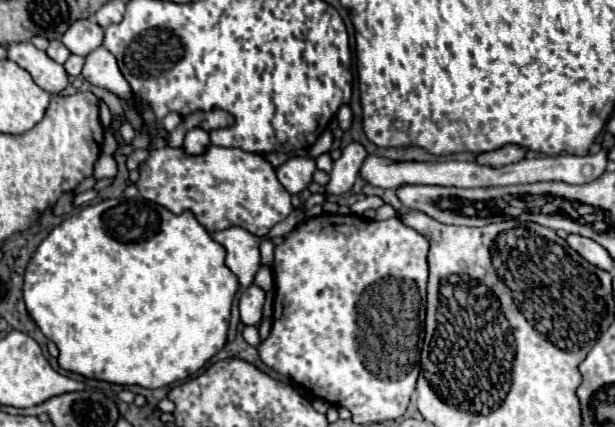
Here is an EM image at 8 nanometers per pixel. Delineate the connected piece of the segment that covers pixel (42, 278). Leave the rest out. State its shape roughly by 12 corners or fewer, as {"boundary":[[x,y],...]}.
{"boundary":[[77,209],[25,269],[65,371],[159,389],[239,281],[191,211]]}

